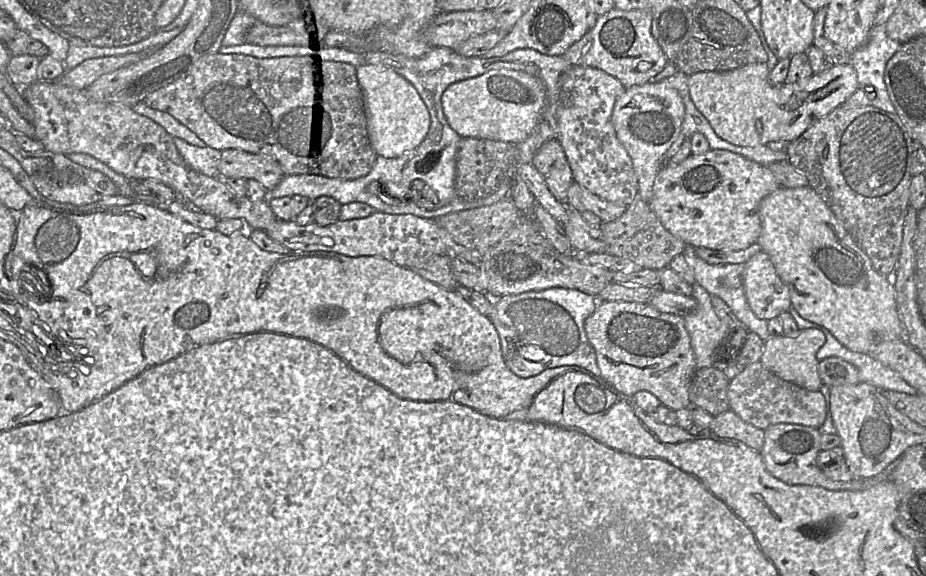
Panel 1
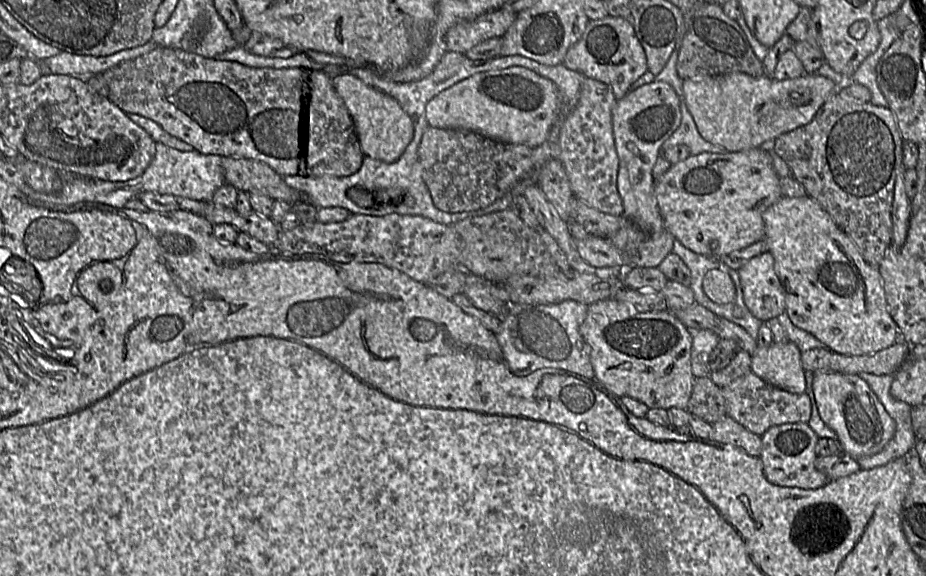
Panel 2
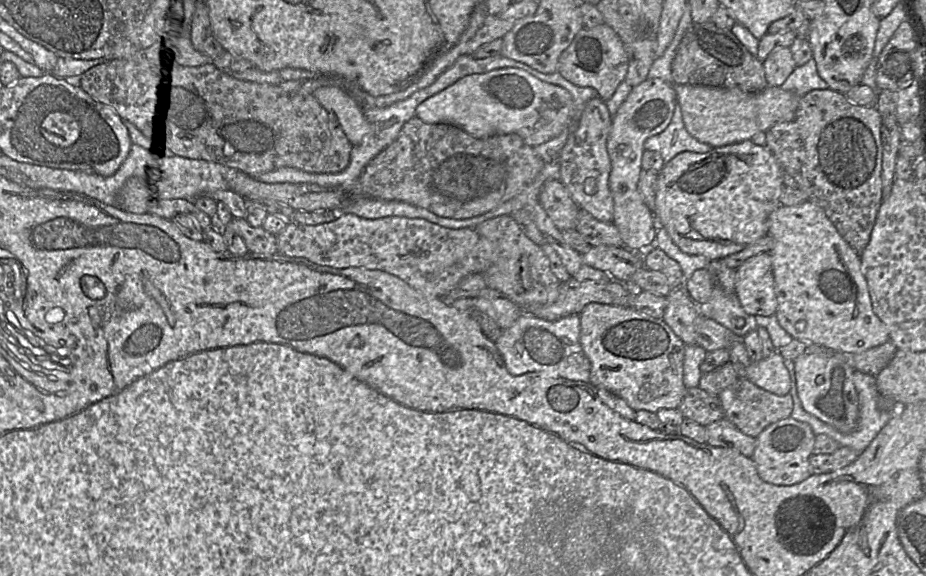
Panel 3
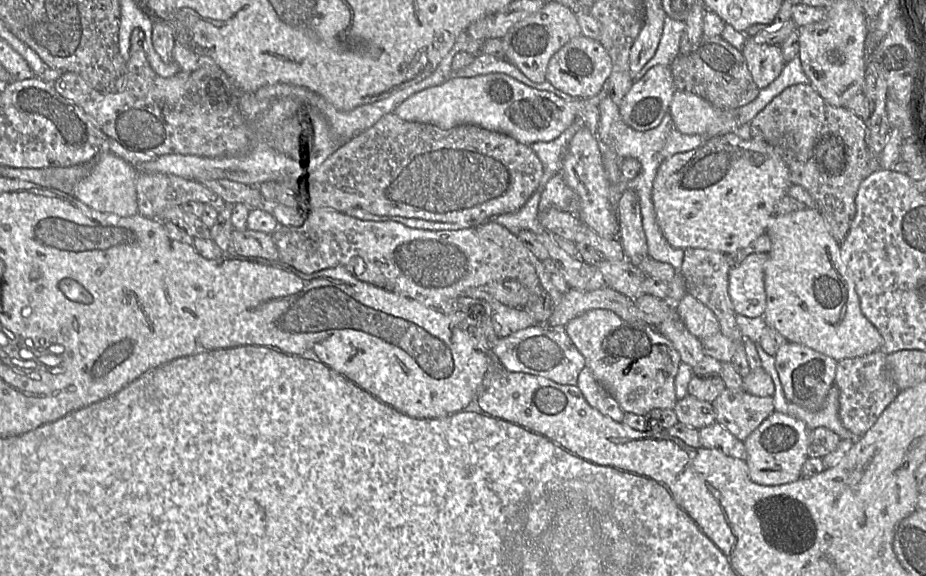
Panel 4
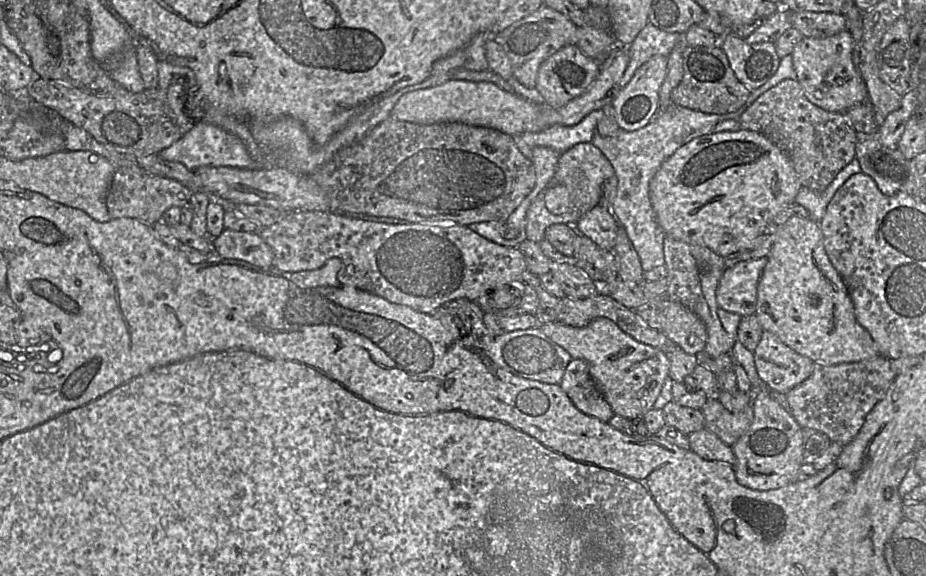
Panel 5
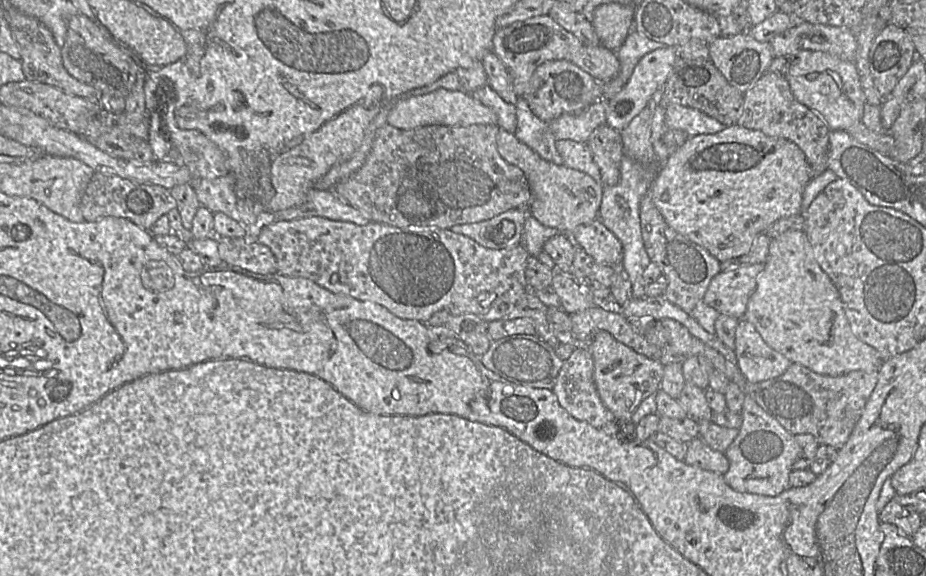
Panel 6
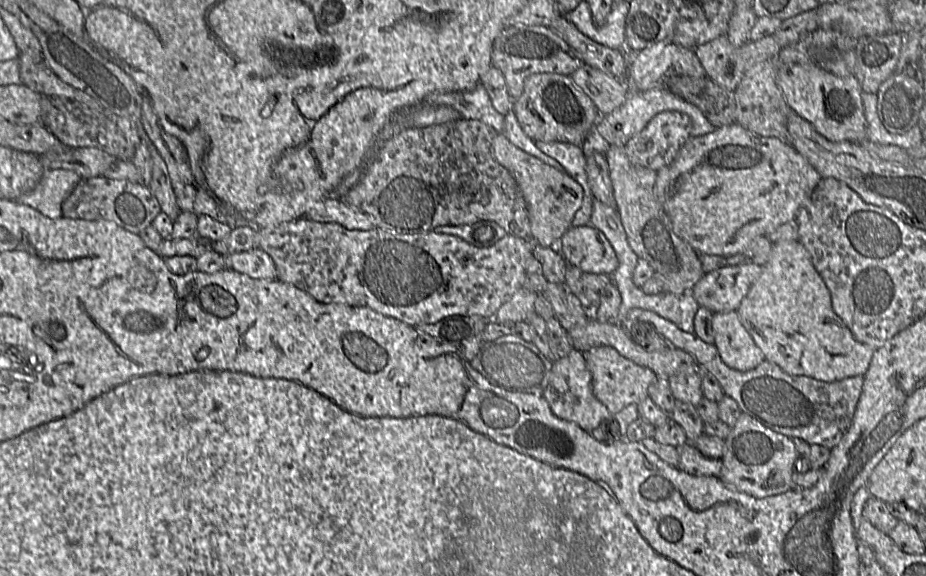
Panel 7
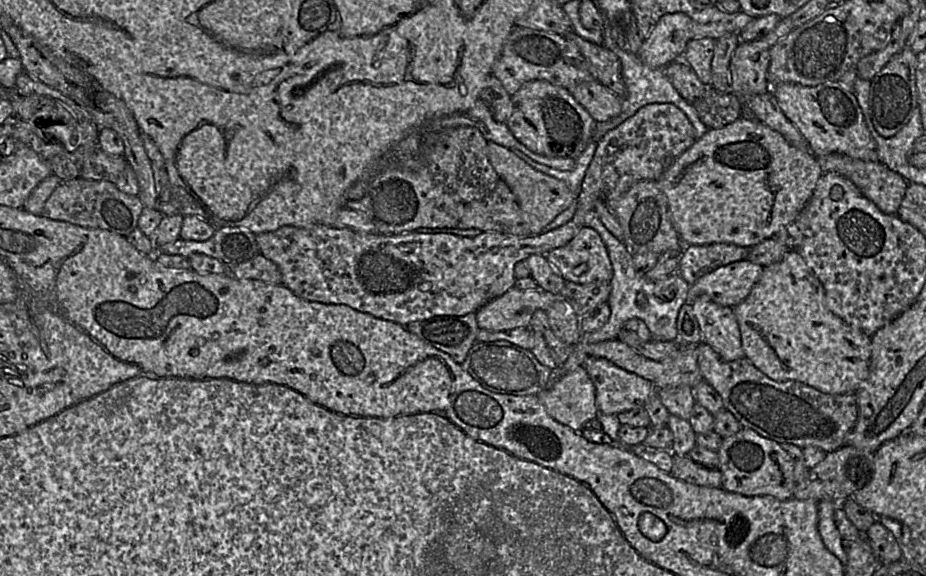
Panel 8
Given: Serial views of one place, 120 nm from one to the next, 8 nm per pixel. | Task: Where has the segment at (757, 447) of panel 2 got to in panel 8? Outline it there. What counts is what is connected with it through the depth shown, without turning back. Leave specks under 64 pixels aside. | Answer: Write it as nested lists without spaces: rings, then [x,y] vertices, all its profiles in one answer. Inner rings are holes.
[[[673,455],[673,477],[698,486],[722,487],[722,474],[718,468],[708,468],[697,464],[688,455]]]

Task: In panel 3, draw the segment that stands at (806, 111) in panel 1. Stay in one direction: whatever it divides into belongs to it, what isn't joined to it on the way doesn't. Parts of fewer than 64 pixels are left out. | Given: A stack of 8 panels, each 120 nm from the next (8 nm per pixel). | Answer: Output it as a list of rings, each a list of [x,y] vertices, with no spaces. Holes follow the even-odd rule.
[[[682,84],[674,88],[686,130],[699,142],[713,148],[751,141],[753,136],[765,133],[778,123],[792,121],[801,97],[781,86],[767,86],[759,92]]]

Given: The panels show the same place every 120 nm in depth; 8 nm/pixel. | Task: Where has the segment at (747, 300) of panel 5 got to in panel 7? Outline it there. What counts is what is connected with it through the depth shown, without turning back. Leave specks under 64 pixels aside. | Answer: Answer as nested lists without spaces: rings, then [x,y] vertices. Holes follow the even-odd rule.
[[[757,264],[723,267],[704,274],[693,287],[693,296],[700,307],[713,313],[737,312],[761,273]]]

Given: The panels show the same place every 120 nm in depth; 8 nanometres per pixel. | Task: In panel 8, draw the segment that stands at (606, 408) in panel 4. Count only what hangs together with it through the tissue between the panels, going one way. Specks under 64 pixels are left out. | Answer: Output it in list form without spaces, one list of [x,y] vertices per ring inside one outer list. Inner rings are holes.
[[[584,365],[564,375],[540,397],[554,420],[575,431],[583,430],[586,422],[598,418],[595,387]]]

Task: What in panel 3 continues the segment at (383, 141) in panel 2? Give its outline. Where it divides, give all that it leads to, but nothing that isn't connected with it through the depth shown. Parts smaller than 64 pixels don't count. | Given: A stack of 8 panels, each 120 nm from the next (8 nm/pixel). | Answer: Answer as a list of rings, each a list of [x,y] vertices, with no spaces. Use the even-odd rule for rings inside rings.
[[[322,87],[314,91],[315,98],[333,113],[353,146],[362,142],[373,130],[363,108],[347,91],[340,87]]]

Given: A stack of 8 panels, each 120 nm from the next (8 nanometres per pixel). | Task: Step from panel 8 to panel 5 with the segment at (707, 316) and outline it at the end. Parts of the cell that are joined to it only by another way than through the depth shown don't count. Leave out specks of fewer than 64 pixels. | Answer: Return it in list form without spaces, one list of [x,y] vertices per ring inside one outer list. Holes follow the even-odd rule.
[[[763,331],[753,354],[757,374],[772,393],[785,393],[798,386],[815,367],[812,360],[798,354],[768,331]]]

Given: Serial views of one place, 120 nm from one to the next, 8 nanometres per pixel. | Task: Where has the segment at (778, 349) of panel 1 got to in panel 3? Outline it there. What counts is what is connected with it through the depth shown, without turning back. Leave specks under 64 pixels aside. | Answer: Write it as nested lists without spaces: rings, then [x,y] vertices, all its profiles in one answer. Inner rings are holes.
[[[777,350],[769,357],[750,362],[744,370],[744,378],[776,395],[787,395],[791,390],[789,370]]]

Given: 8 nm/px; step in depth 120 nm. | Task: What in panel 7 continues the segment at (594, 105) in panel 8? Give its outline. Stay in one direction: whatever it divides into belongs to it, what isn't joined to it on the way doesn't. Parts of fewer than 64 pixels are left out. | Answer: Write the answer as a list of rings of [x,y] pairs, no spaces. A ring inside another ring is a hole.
[[[587,64],[579,67],[571,77],[576,87],[592,100],[601,116],[610,114],[626,100],[625,80],[611,77]]]

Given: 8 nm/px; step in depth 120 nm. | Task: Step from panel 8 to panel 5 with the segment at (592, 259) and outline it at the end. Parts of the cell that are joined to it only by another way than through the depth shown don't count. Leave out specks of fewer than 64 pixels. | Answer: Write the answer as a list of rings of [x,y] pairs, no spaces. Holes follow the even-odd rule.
[[[601,204],[589,210],[575,225],[577,232],[590,238],[599,247],[613,250],[618,234],[618,222],[611,208]]]

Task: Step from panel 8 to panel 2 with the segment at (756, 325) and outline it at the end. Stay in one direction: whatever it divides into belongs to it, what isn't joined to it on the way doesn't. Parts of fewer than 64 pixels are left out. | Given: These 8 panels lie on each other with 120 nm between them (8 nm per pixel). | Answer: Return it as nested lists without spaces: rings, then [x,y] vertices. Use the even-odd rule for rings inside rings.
[[[808,195],[798,198],[782,196],[763,213],[764,240],[774,258],[776,274],[785,297],[785,312],[797,328],[813,335],[828,349],[843,355],[861,356],[875,353],[902,340],[889,314],[878,267],[870,266],[857,247],[821,205]]]

